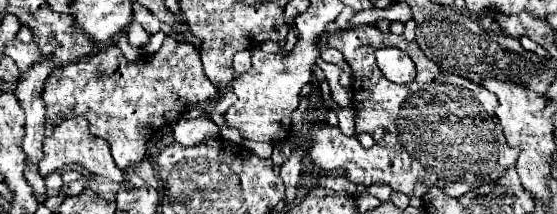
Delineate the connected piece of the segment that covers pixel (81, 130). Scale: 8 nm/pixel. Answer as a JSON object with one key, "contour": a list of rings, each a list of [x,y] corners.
{"contour":[[[70,118],[66,122],[62,122],[60,126],[56,126],[54,134],[44,138],[42,150],[44,150],[44,158],[38,162],[40,176],[48,176],[48,174],[52,174],[52,172],[56,172],[68,164],[80,164],[82,168],[86,168],[94,176],[106,176],[110,180],[124,178],[122,172],[116,168],[112,156],[110,156],[108,142],[102,138],[96,138],[88,128],[88,120],[84,120],[84,118]]]}

